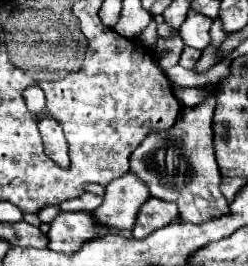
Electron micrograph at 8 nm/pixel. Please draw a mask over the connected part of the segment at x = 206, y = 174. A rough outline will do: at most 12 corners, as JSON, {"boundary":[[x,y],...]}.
{"boundary":[[205,99],[129,157],[151,197],[191,223],[227,213]]}

